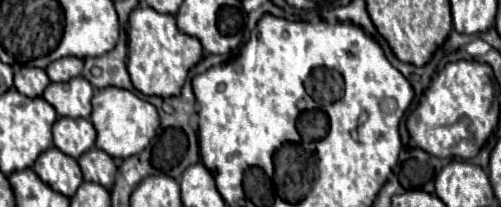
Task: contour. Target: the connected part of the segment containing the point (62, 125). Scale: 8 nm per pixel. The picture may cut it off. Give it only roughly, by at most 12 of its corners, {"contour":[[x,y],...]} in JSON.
{"contour":[[59,117],[53,143],[81,157],[95,143],[89,119]]}

